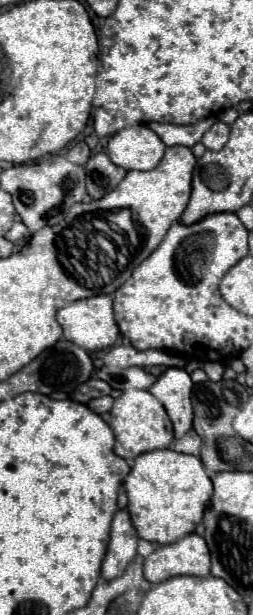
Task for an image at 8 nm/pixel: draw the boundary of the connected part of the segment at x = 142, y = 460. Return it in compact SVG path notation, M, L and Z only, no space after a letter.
M150 450L134 458L128 476L122 480L128 498L126 512L142 540L170 544L194 532L202 520L202 508L212 492L212 482L206 476L196 456L178 454L174 450Z

